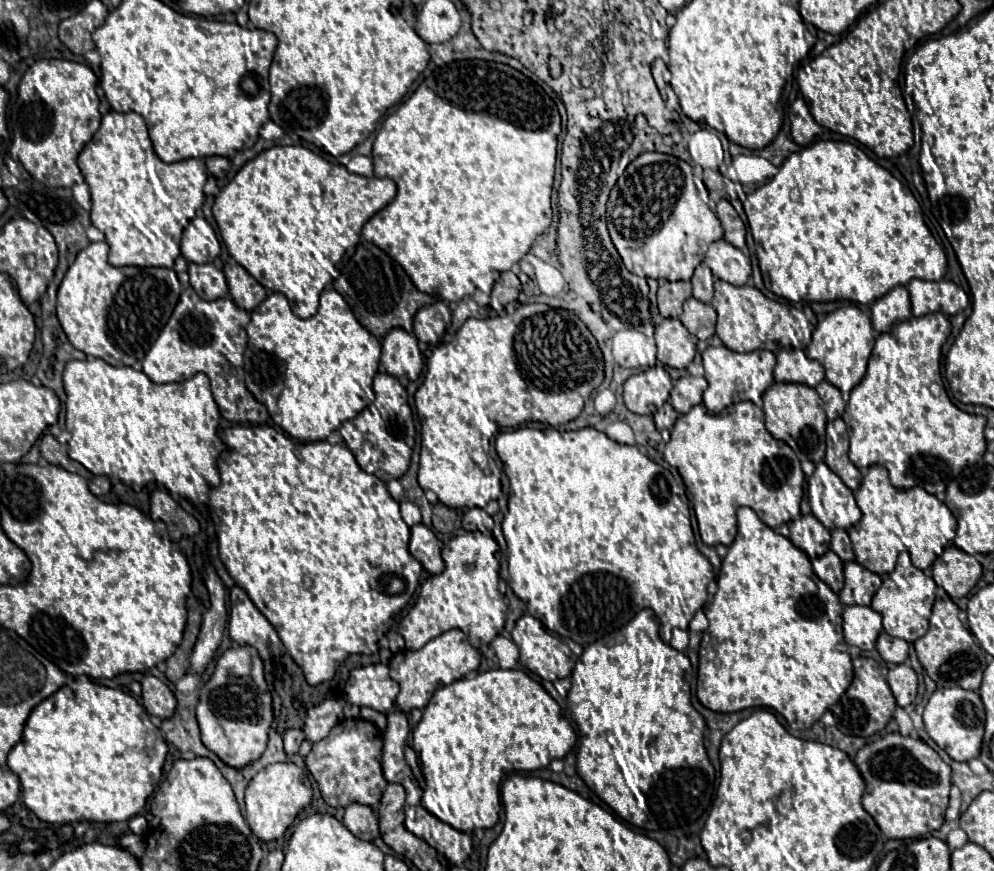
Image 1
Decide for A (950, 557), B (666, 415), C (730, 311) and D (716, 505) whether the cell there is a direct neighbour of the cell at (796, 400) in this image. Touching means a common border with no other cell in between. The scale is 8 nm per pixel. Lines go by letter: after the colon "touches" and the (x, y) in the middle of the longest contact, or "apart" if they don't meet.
A: apart
B: apart
C: apart
D: touches (779, 439)

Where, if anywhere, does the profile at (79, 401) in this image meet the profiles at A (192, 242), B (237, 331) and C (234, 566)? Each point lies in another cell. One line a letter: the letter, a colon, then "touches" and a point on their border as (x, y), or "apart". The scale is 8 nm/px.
A: apart
B: touches (188, 379)
C: touches (218, 473)

